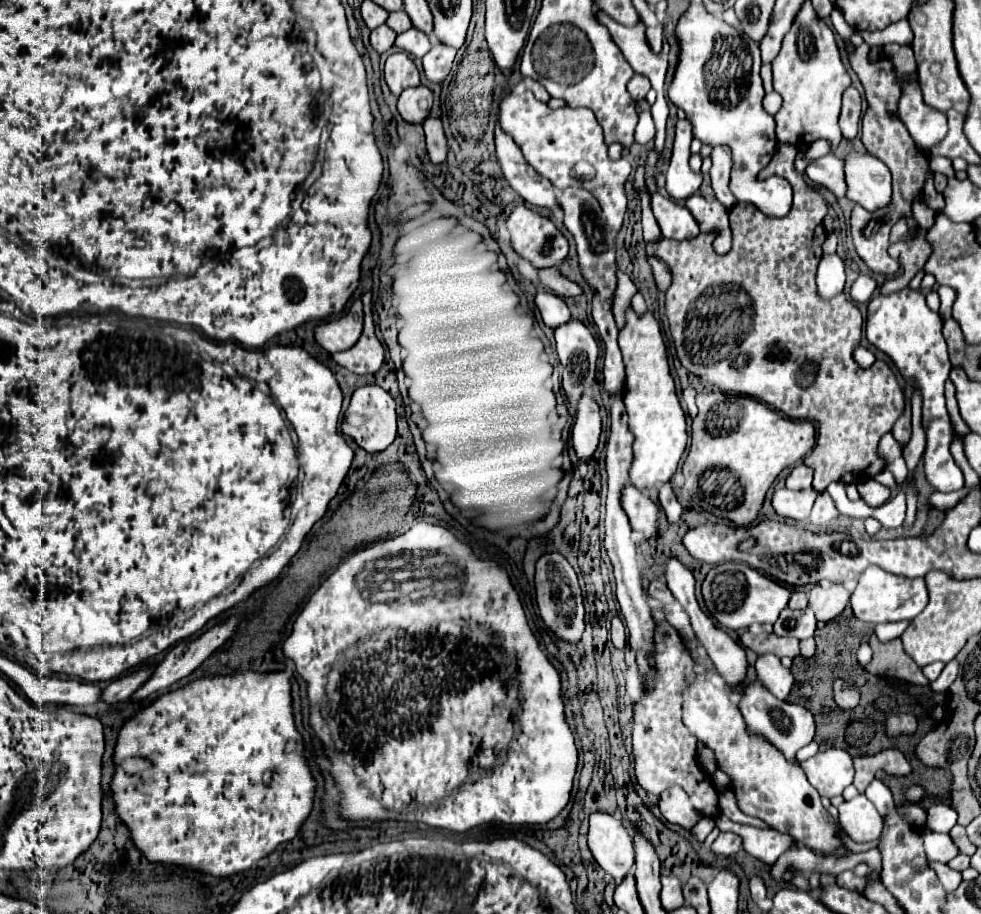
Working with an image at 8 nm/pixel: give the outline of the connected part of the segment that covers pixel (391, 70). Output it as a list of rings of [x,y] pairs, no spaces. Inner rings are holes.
[[[395,52],[385,62],[385,82],[399,96],[405,88],[419,84],[419,70],[405,52]]]

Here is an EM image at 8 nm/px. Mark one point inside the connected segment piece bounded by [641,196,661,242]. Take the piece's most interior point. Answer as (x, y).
(650, 229)

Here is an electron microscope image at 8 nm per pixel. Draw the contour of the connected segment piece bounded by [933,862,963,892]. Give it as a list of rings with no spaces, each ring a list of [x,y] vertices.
[[[933,862],[933,870],[937,872],[937,876],[939,876],[939,880],[941,880],[941,884],[945,886],[945,890],[947,892],[953,892],[953,890],[957,890],[957,886],[961,884],[961,872],[955,872],[955,870],[951,870],[947,864],[939,864],[939,862]]]

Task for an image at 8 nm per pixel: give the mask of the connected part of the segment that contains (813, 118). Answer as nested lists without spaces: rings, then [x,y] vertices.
[[[805,2],[783,40],[781,52],[773,60],[773,86],[775,92],[779,92],[783,98],[783,106],[774,116],[777,141],[802,145],[815,142],[819,138],[827,138],[831,140],[835,150],[843,138],[837,124],[841,94],[849,84],[851,78],[841,62],[833,32],[817,16],[811,2]]]

